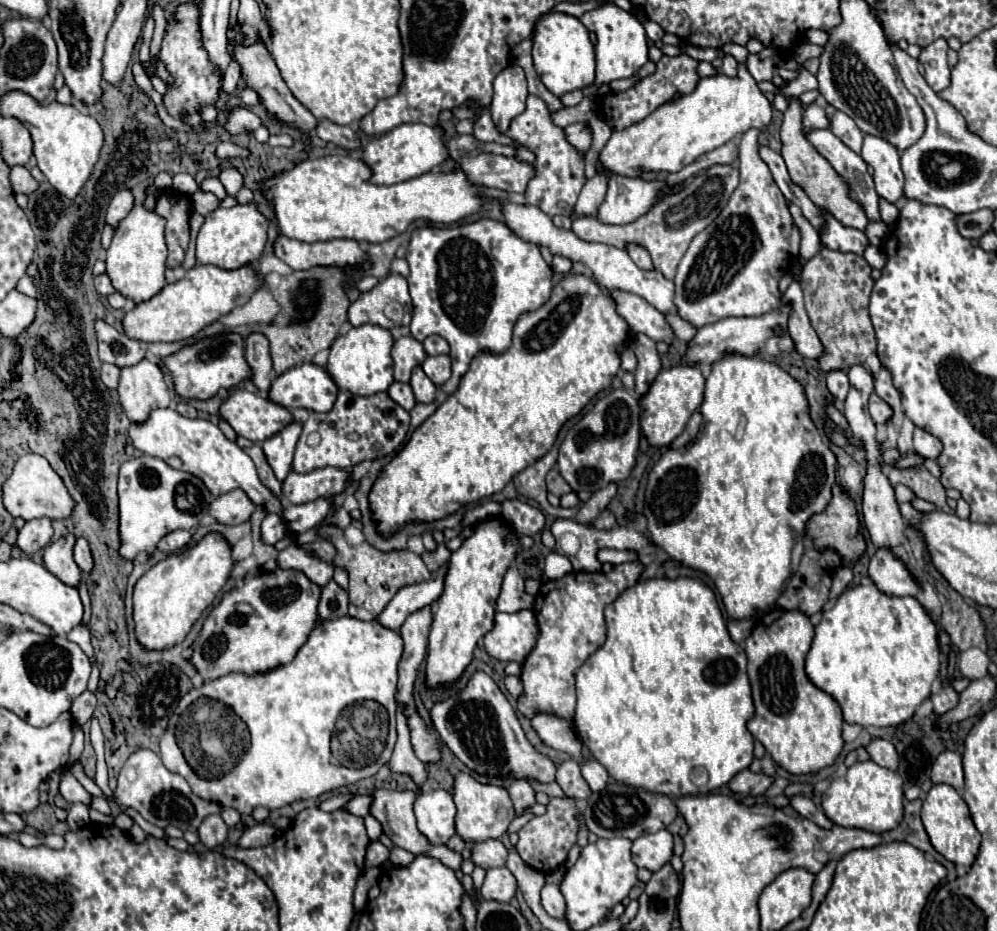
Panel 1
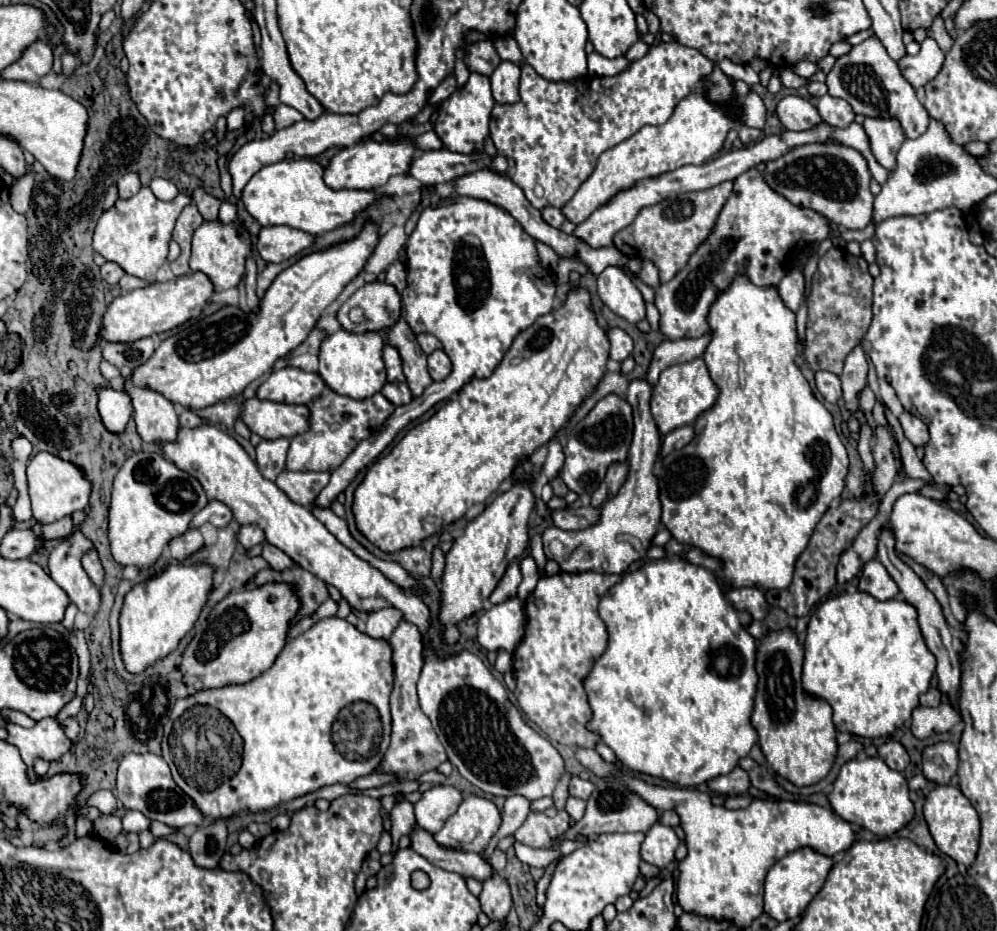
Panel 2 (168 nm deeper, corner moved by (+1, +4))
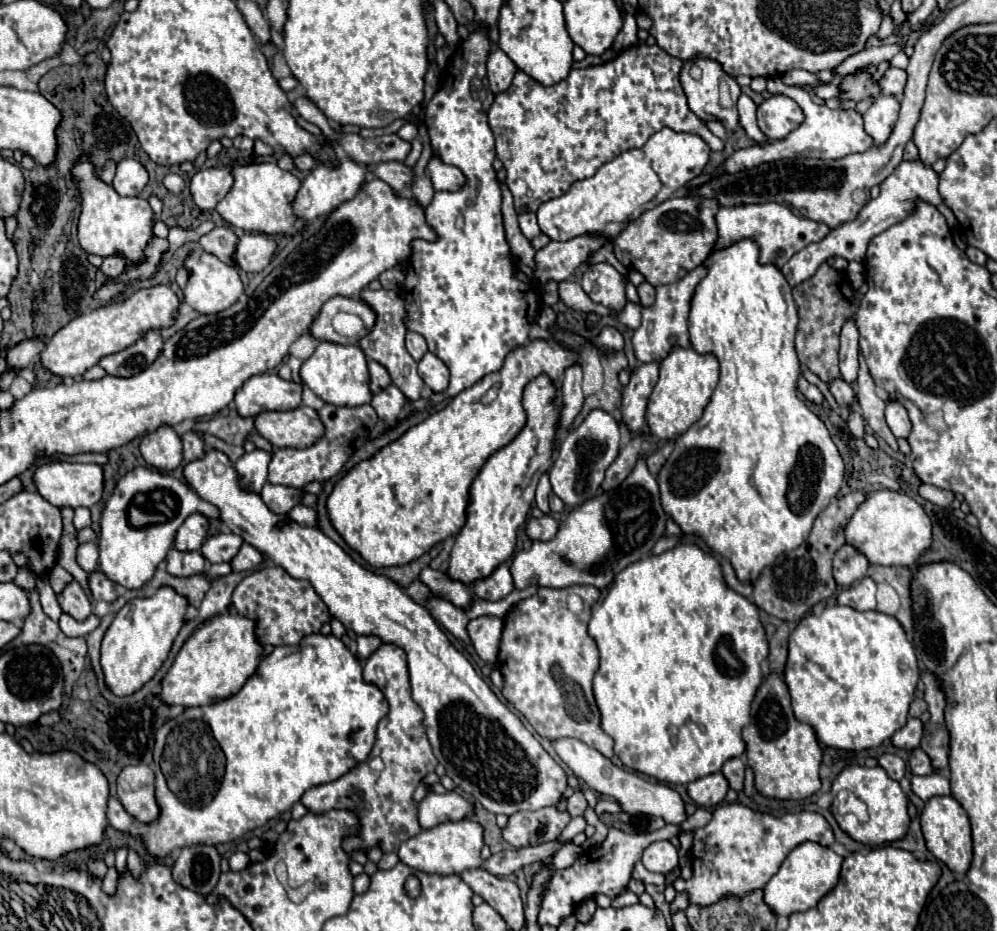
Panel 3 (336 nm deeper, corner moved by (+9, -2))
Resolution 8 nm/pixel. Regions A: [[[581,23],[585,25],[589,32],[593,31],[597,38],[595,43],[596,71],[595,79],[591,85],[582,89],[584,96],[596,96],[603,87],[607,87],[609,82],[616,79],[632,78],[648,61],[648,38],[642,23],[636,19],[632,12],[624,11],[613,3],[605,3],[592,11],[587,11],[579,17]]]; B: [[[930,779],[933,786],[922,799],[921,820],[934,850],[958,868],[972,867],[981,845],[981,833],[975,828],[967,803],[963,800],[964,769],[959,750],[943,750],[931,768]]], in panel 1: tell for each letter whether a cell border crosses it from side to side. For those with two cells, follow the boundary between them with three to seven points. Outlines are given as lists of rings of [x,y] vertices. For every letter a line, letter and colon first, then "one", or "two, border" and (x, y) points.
A: one
B: two, border (934, 784), (949, 784), (961, 794)

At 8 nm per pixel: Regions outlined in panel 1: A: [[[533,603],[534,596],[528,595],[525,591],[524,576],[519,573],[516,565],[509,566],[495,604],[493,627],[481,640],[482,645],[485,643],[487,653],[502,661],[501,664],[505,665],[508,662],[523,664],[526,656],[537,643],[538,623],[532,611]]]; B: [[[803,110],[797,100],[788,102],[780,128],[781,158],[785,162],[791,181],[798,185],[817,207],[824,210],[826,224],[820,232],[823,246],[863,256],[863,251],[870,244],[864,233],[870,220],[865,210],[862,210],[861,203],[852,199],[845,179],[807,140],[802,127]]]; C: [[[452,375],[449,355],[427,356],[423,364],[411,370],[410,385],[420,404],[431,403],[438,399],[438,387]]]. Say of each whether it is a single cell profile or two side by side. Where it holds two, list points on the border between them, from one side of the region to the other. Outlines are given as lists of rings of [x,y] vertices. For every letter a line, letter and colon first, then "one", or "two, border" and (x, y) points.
A: two, border (531, 610), (524, 608), (515, 612), (501, 610), (496, 612)
B: two, border (824, 211), (826, 210), (844, 226), (858, 228), (863, 231)
C: two, border (420, 365), (422, 371), (437, 387)

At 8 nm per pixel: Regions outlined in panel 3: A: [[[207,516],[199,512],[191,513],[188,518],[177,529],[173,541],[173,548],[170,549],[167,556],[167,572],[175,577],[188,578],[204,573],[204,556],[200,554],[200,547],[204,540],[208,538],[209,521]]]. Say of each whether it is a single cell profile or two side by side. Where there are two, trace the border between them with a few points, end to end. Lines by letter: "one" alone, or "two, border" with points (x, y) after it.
A: two, border (172, 548), (181, 551), (199, 550)

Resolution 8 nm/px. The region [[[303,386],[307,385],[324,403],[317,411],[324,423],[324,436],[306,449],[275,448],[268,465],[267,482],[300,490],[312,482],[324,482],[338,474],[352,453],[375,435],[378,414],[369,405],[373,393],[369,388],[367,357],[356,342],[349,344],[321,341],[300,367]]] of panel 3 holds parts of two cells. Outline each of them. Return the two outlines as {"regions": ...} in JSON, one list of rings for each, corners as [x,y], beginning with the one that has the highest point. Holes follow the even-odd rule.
{"regions":[[[[321,341],[300,367],[303,386],[307,385],[324,403],[337,407],[358,407],[371,403],[367,357],[356,342],[349,344]]],[[[325,404],[317,413],[324,423],[324,436],[306,449],[275,448],[268,465],[268,483],[300,490],[314,481],[327,481],[340,472],[354,451],[373,438],[379,420],[378,414],[369,404],[358,407]]]]}

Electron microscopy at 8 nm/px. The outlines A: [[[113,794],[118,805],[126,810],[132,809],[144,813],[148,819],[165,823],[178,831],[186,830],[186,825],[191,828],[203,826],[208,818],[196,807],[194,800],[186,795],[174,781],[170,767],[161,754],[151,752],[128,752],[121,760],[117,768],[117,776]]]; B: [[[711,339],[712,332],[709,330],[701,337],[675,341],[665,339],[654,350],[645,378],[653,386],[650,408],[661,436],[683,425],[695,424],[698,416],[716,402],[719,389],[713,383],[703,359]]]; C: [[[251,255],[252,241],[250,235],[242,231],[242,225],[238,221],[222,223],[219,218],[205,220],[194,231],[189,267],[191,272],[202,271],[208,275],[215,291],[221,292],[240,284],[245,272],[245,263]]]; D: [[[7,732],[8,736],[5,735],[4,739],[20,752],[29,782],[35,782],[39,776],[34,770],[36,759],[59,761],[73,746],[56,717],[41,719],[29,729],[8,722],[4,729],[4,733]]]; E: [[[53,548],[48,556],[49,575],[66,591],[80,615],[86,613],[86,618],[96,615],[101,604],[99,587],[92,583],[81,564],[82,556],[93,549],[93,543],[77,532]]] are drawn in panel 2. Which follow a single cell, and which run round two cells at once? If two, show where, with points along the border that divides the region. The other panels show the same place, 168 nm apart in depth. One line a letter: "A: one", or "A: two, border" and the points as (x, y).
A: one
B: two, border (702, 357), (667, 366), (658, 375), (653, 385)
C: one
D: one
E: one

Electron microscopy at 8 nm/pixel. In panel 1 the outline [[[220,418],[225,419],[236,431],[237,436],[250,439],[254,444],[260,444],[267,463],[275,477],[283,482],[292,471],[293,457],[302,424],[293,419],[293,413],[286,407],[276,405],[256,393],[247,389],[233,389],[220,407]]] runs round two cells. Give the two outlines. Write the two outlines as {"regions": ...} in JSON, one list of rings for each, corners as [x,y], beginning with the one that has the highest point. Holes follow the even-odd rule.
{"regions":[[[[240,388],[231,390],[221,404],[219,417],[233,427],[237,436],[250,439],[254,444],[263,444],[296,421],[286,407]]],[[[294,421],[279,431],[277,435],[273,435],[260,444],[273,474],[281,482],[292,471],[293,457],[301,430],[302,424]]]]}

